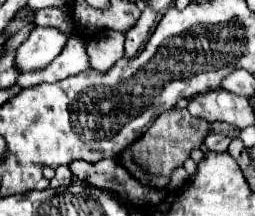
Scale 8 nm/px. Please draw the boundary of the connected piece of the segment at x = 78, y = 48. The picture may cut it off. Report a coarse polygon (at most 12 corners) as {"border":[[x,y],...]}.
{"border":[[68,35],[62,53],[40,73],[22,73],[20,89],[52,83],[90,69],[80,35]]}

